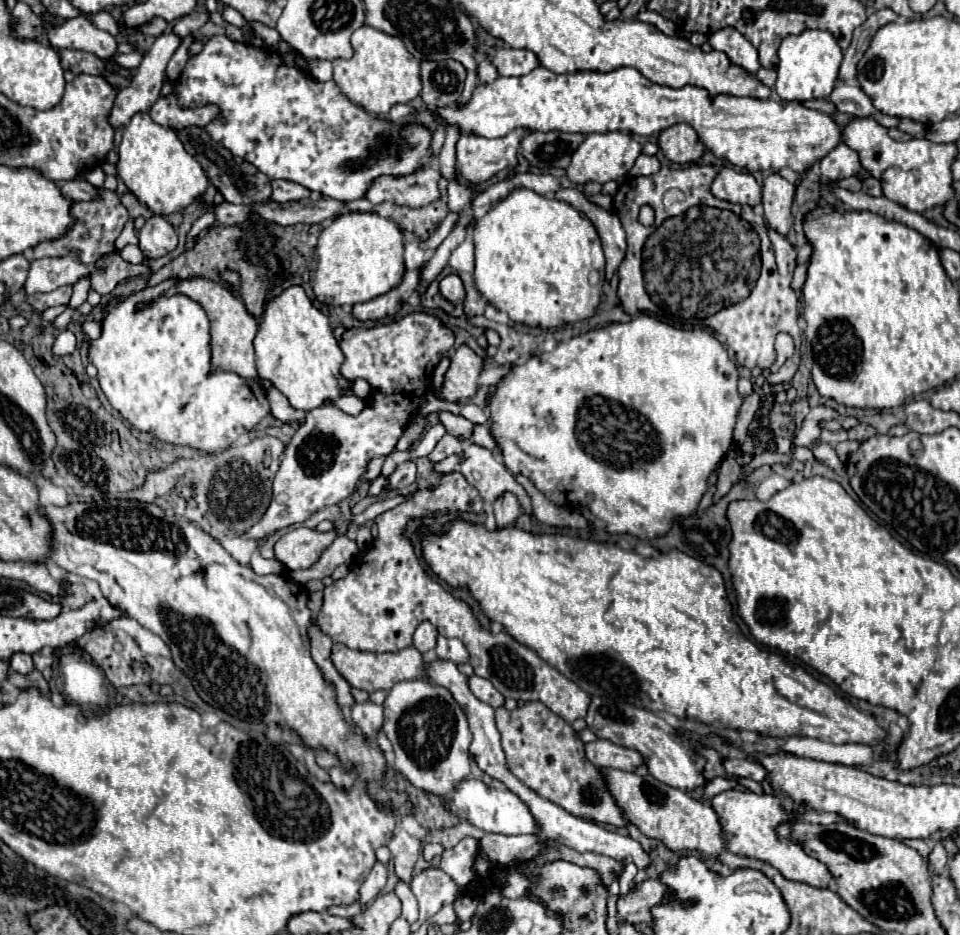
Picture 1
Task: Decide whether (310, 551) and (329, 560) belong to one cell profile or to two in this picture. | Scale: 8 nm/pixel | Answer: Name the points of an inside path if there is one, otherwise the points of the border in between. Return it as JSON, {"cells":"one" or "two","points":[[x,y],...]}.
{"cells":"two","points":[[288,572],[306,570],[312,567],[320,558],[320,555],[338,537]]}

